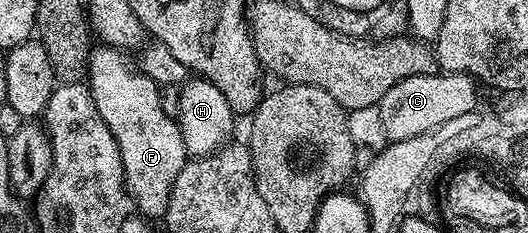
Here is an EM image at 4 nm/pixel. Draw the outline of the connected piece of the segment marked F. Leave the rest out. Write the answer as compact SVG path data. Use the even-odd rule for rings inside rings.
M97 46L89 54L89 75L87 83L89 93L95 102L95 110L107 122L107 130L115 134L115 142L119 142L119 158L123 158L123 178L125 189L129 191L129 199L133 207L142 217L164 217L169 208L169 195L175 186L175 178L179 178L179 170L187 162L187 153L183 146L183 134L174 117L163 110L161 88L158 83L146 76L140 67L129 65L129 60L120 48Z

